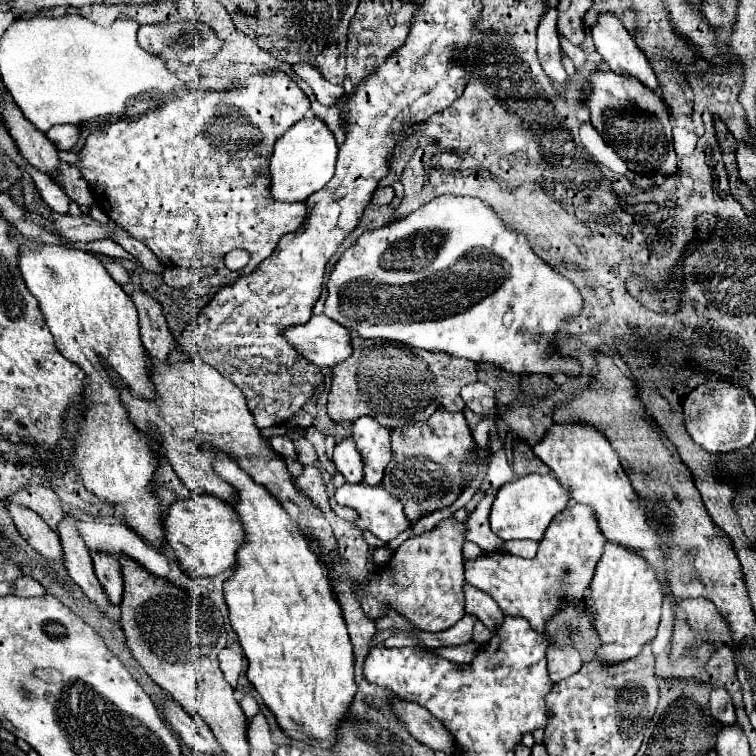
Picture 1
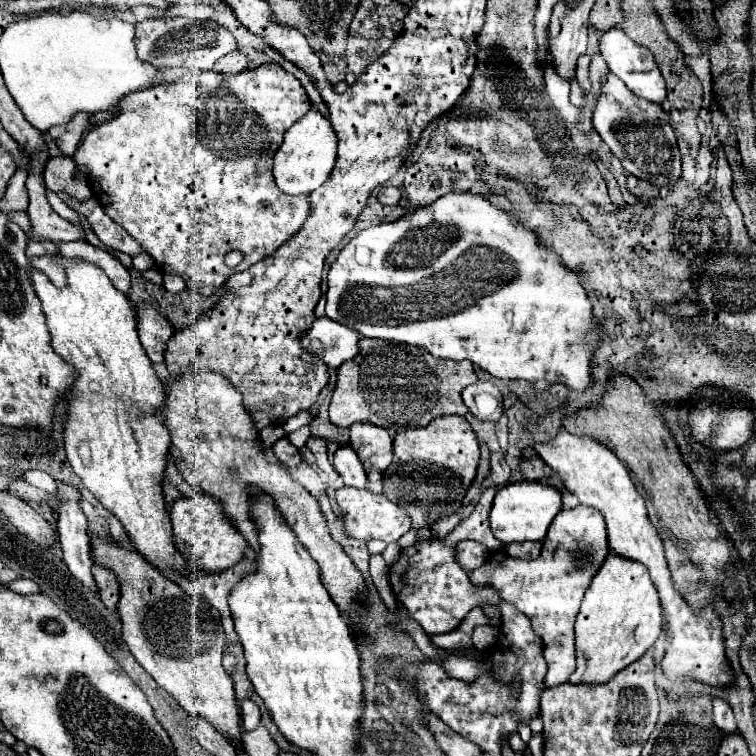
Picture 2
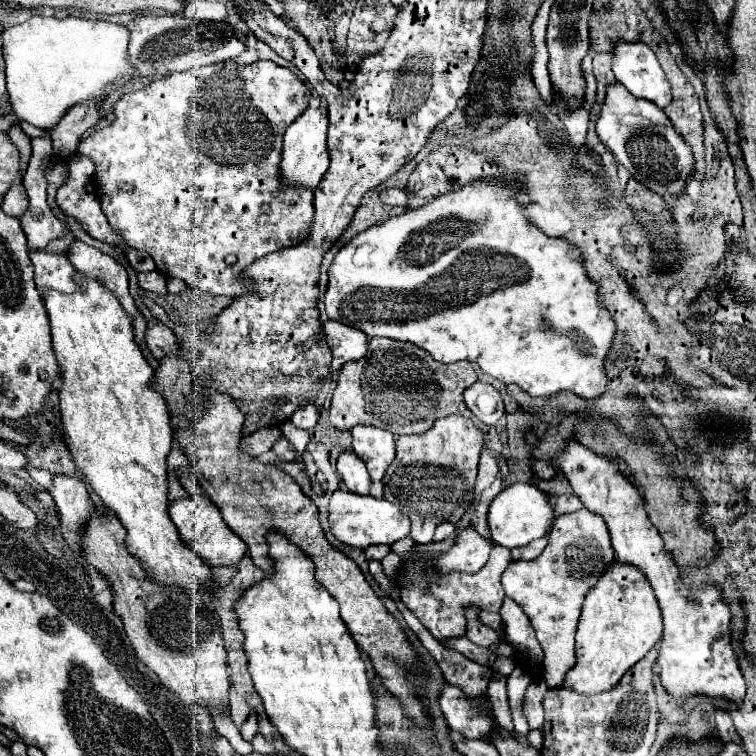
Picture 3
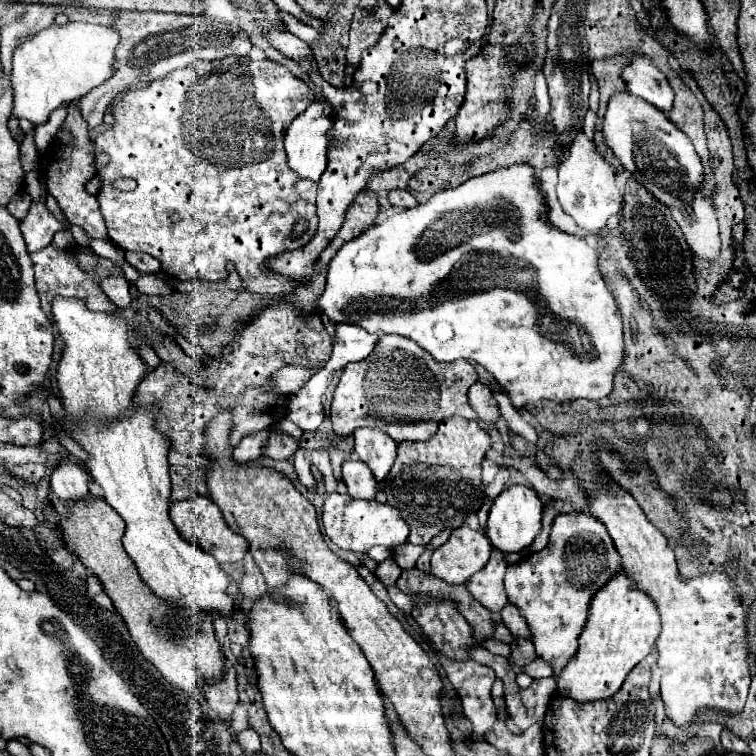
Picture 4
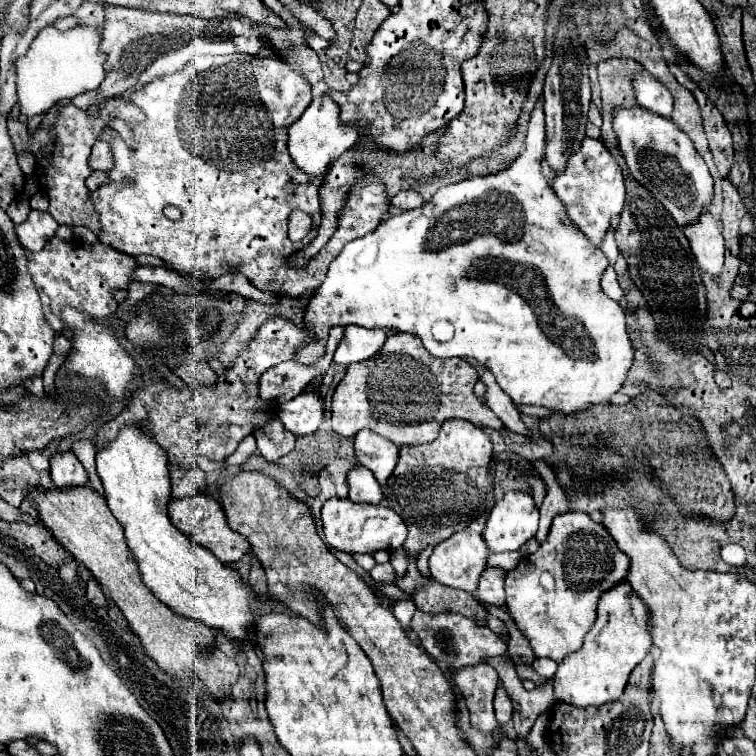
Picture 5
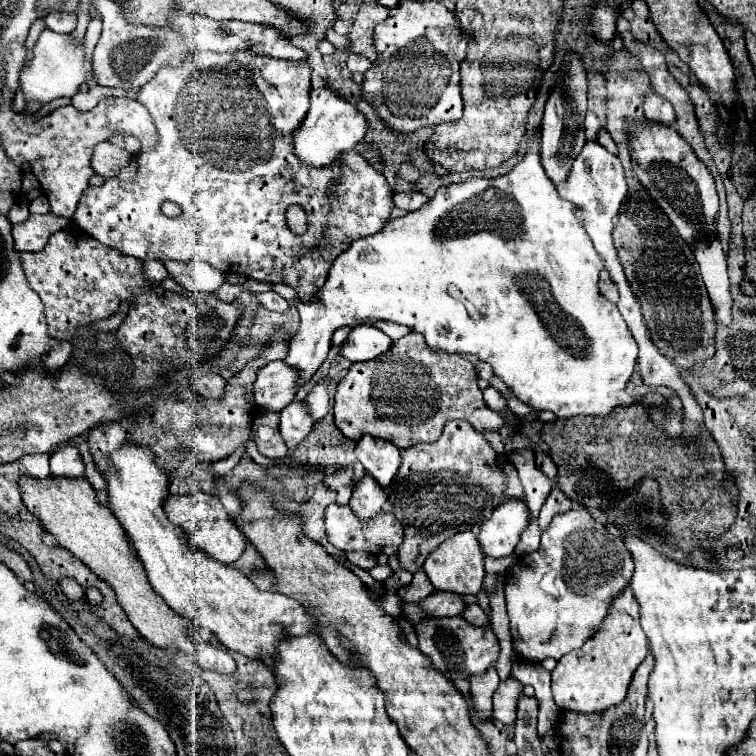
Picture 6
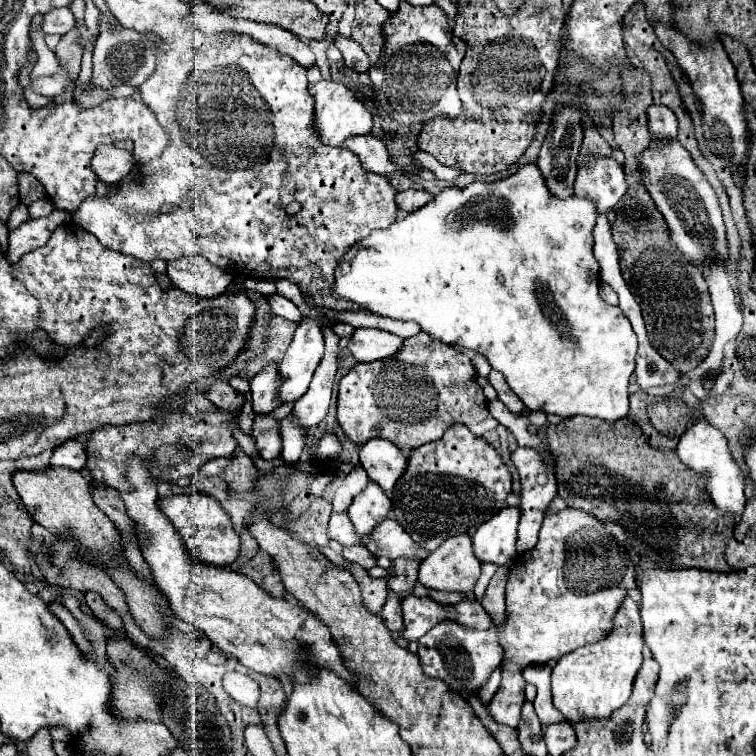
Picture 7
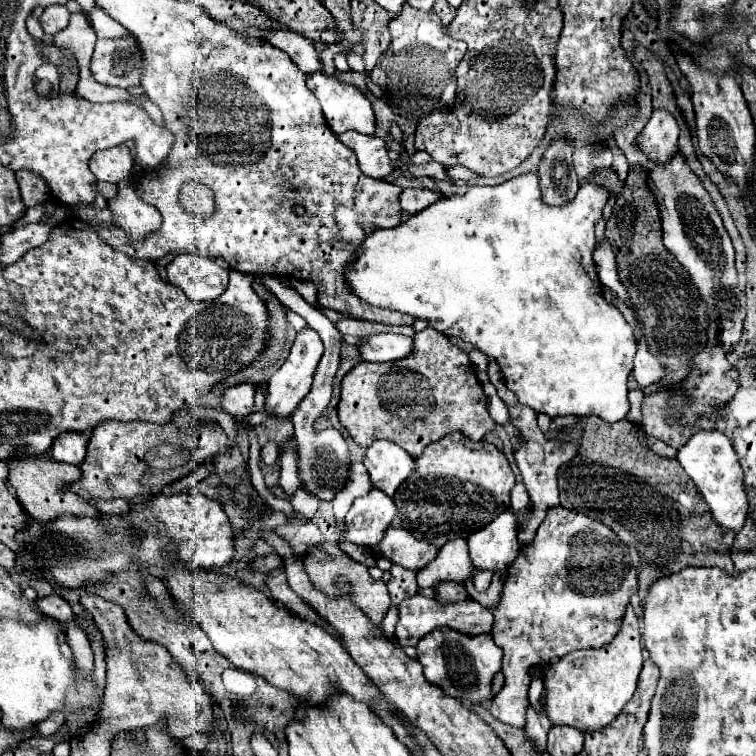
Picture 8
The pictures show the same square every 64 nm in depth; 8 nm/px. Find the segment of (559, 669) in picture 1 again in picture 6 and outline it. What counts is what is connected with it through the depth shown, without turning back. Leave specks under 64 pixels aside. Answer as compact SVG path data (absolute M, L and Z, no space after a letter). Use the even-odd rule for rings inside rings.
M586 508L554 516L541 535L539 549L506 576L506 610L516 654L540 662L548 656L560 660L566 652L582 648L600 628L610 600L628 586L632 572L634 562L622 540L598 524Z

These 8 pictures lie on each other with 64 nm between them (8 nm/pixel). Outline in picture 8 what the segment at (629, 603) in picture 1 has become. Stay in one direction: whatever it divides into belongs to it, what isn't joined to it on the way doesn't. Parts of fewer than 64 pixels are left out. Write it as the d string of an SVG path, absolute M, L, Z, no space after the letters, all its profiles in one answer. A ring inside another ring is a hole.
M632 604L622 618L620 632L598 650L576 650L560 658L546 670L546 714L552 724L568 724L584 730L600 730L608 726L624 704L632 698L642 670L642 638L640 620Z

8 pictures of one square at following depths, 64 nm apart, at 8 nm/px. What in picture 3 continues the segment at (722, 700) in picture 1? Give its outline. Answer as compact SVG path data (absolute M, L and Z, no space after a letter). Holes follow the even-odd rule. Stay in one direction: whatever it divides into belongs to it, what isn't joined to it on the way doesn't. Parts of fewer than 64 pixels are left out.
M716 708L716 728L718 728L718 734L720 734L722 742L736 742L736 744L740 744L740 736L736 734L732 718L722 708Z

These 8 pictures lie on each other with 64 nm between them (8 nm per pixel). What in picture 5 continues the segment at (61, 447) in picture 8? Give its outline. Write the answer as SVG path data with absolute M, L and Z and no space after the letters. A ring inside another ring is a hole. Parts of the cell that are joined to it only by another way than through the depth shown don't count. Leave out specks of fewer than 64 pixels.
M72 452L54 454L54 458L50 460L50 476L52 476L54 488L58 490L80 488L88 484L88 474Z

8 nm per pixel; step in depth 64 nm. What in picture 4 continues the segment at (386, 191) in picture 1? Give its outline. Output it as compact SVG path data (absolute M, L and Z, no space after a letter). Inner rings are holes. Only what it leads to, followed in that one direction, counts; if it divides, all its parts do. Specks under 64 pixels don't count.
M390 190L388 200L392 206L398 206L398 208L412 208L418 204L416 198L408 190Z

